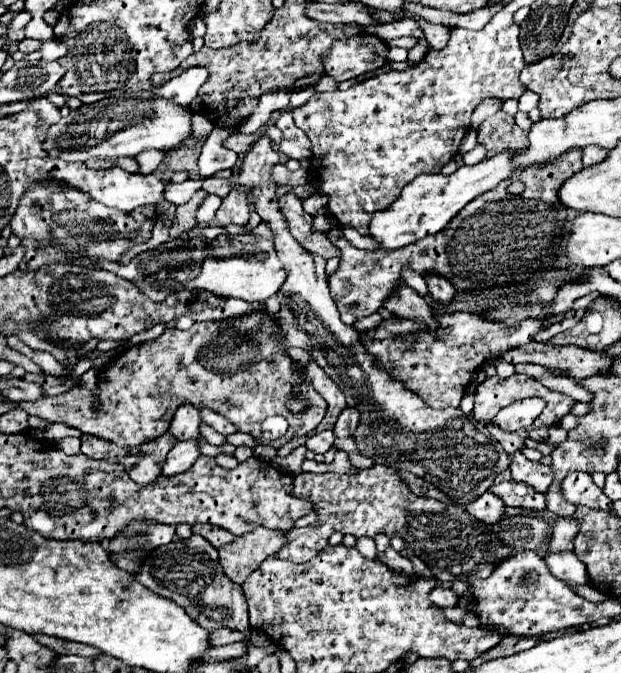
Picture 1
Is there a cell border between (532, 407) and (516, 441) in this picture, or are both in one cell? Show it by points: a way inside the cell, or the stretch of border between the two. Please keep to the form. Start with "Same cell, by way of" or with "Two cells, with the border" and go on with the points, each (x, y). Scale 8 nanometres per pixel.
Two cells, with the border (493, 422), (498, 427), (503, 428), (503, 430), (507, 432), (519, 431), (522, 429), (527, 430)

